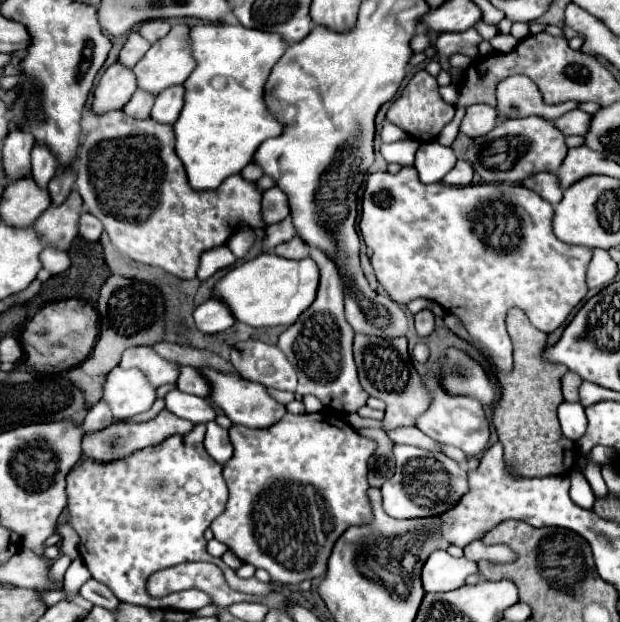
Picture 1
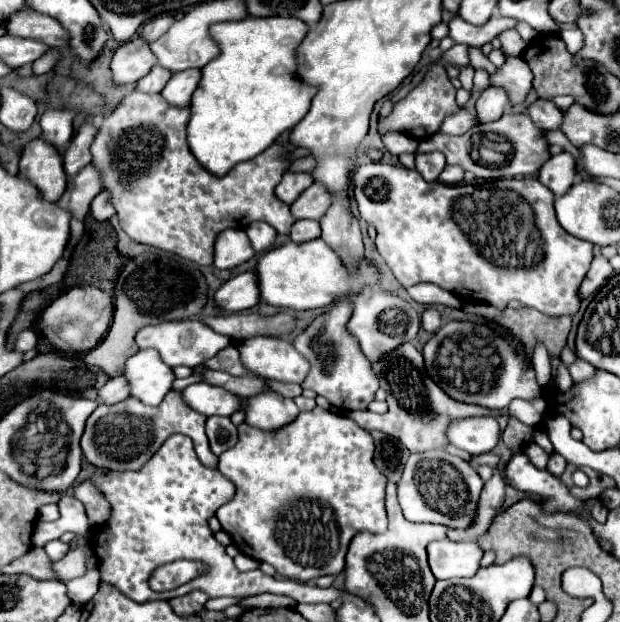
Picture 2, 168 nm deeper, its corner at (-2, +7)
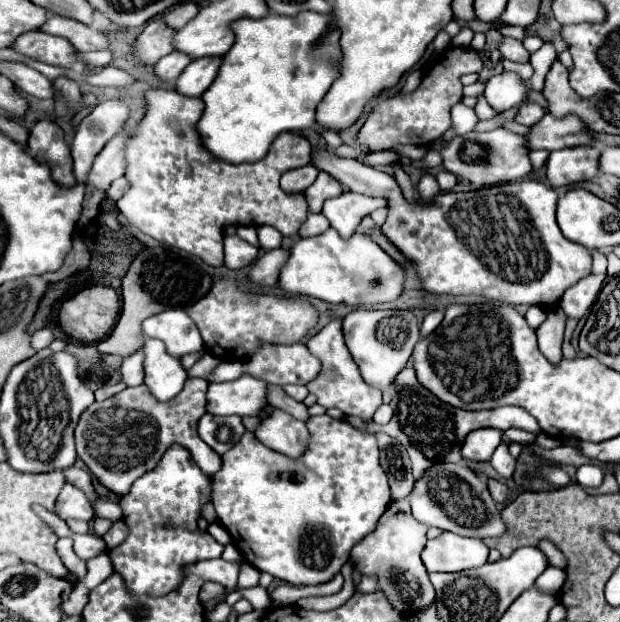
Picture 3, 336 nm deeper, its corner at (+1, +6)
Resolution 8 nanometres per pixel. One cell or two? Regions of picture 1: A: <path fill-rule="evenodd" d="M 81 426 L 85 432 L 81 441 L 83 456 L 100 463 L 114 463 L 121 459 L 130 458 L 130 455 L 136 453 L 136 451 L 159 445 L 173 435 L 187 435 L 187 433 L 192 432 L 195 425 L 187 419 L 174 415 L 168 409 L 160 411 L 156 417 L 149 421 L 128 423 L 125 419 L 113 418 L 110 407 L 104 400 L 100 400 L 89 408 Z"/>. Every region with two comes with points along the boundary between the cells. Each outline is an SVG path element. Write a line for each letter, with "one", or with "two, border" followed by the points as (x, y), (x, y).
A: two, border (113, 418), (106, 426), (85, 433)

